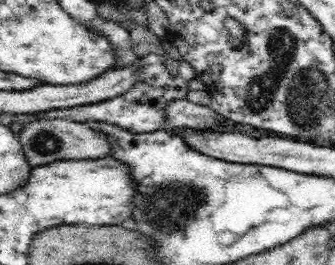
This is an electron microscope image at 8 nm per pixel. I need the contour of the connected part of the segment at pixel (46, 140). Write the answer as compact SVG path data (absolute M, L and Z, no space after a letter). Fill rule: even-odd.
M44 119L27 121L18 135L22 150L31 166L48 165L52 161L70 159L98 159L110 156L110 140L89 123L76 122L71 119Z

